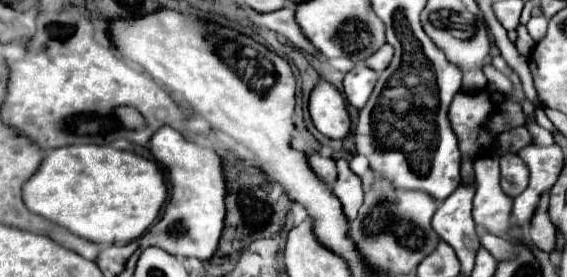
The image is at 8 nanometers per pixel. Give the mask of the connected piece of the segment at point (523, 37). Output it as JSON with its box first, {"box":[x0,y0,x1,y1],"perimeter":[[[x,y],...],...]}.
{"box":[515,25,535,55],"perimeter":[[[523,25],[517,27],[517,33],[519,33],[519,37],[517,37],[517,41],[515,41],[515,49],[517,49],[521,55],[529,55],[531,49],[533,49],[533,45],[535,45],[535,41],[529,37],[529,33],[525,31]]]}

